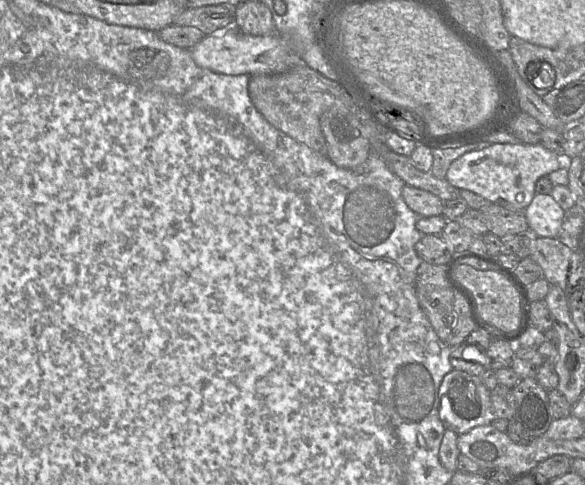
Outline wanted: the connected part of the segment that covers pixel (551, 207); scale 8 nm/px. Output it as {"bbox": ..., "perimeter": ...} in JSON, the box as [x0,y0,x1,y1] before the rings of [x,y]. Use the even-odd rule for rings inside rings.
{"bbox":[524,194,565,238],"perimeter":[[[535,194],[524,210],[529,232],[535,237],[560,238],[565,211],[550,194]]]}

